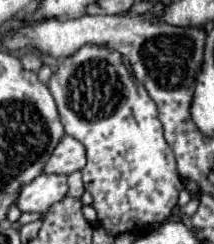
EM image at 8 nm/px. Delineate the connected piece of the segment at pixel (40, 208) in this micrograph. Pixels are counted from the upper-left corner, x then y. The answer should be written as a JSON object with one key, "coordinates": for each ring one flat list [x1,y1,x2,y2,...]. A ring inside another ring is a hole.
{"coordinates":[[41,174,31,184,23,186,17,200,21,212,47,212,53,204,67,196,67,176,65,174]]}

